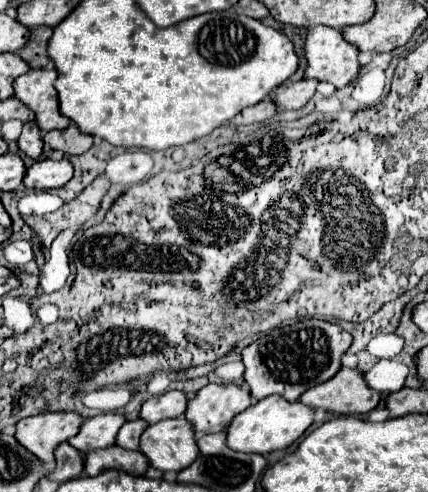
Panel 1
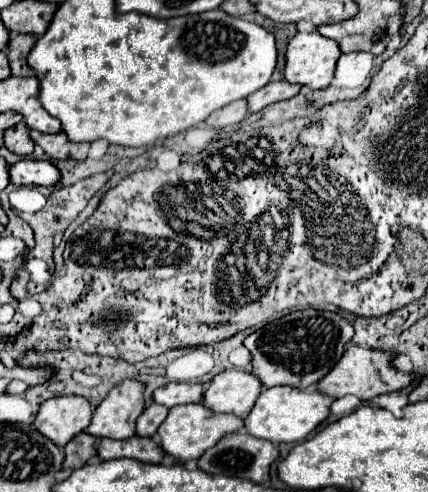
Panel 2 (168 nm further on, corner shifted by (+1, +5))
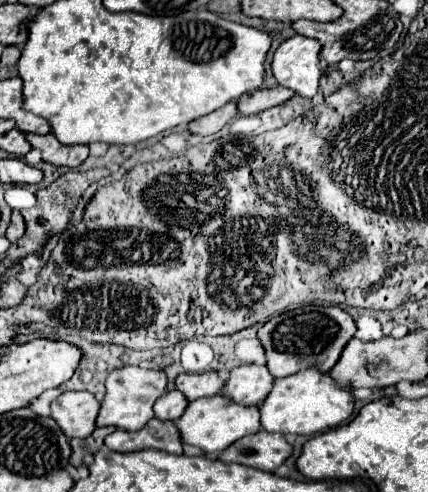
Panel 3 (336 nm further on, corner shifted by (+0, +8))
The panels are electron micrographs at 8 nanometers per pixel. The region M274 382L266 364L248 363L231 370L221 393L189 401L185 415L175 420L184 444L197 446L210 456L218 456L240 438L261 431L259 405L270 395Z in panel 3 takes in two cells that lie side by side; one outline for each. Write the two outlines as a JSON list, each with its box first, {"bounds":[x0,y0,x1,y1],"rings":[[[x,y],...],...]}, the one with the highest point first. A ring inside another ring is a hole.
[{"bounds":[221,363,275,406],"rings":[[[248,363],[231,370],[221,393],[234,403],[245,406],[262,405],[270,395],[275,379],[267,365]]]},{"bounds":[175,393,261,456],"rings":[[[222,393],[189,401],[189,407],[186,408],[185,415],[175,421],[184,444],[197,446],[210,456],[223,454],[225,448],[230,447],[240,438],[261,431],[259,405],[245,406],[234,403],[229,396]]]}]

